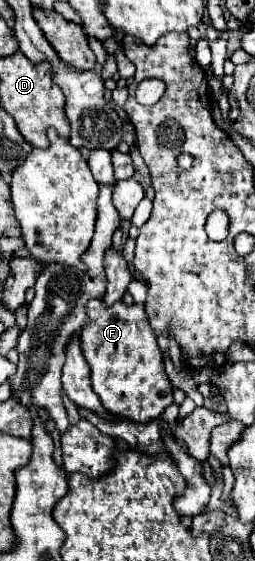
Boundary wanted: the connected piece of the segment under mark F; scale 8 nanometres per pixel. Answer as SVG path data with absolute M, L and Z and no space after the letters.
M90 300L88 324L80 332L80 348L90 366L92 390L98 394L106 412L134 422L152 422L174 402L164 358L142 304L126 306L118 302L104 308L98 300Z

